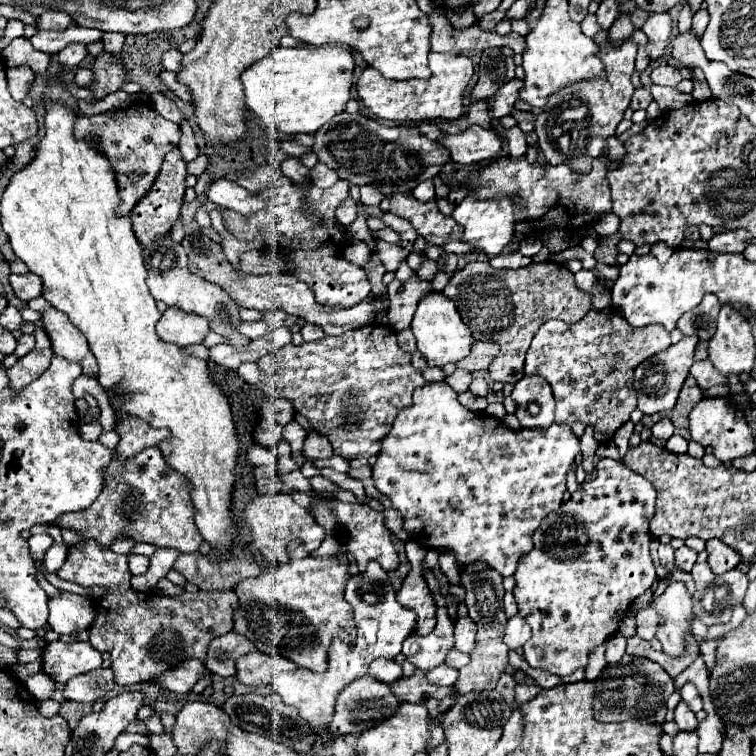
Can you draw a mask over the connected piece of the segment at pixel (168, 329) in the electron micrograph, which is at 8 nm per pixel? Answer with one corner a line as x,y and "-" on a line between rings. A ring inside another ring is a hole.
169,307
157,323
157,335
161,337
161,341
173,343
179,347
201,343
207,331
209,331
207,319
189,315
177,307

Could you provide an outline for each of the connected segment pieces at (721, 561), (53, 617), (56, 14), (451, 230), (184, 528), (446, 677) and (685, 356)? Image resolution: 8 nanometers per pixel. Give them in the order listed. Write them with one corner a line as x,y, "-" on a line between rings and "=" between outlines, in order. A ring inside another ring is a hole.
709,539
705,551
709,553
707,563
715,575
721,575
721,573
725,573
725,571
729,571
741,563
737,551
727,547
721,539
=
59,591
55,597
49,597
49,627
55,633
71,635
73,631
87,629
93,619
95,607
91,599
69,591
=
47,11
41,17
37,17
35,29
37,31
63,31
69,25
69,15
65,15
65,11
=
393,195
389,213
411,221
411,225
423,239
427,239
427,243
443,245
449,239
461,239
461,227
457,227
451,217
443,215
435,201
421,203
411,195
=
147,447
129,461
113,457
109,475
105,477
105,491
93,501
91,507
73,515
57,519
61,527
73,527
83,533
85,539
97,539
109,547
115,537
129,535
135,541
155,543
157,547
175,547
181,553
193,553
203,543
203,537
195,525
195,509
191,501
191,483
171,469
159,447
=
441,663
439,667
433,667
429,671
425,671
425,679
433,685
453,685
457,681
459,671
447,667
445,663
=
695,335
683,337
679,343
669,345
665,351
659,351
657,355
645,359
635,369
633,387
635,387
637,397
639,397
639,405
637,407
645,415
655,415
655,413
661,413
661,411
669,411
675,405
677,395
679,395
679,389
681,389
681,383
685,381
685,377
689,373
689,367
693,365
693,351
695,351
697,341
699,339

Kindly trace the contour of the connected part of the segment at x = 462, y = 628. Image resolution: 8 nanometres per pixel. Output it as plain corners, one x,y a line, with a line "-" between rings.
469,617
457,619
455,621
455,649
463,653
471,653
475,643
475,631
477,631
477,625
471,623

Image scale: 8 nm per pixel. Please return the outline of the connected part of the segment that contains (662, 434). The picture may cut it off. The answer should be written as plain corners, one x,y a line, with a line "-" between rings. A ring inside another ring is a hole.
663,417
663,419
659,419
653,427
651,427
651,433
653,433
653,437
655,439
661,439
661,441
667,441
671,435
673,435
673,423
667,419
667,417

